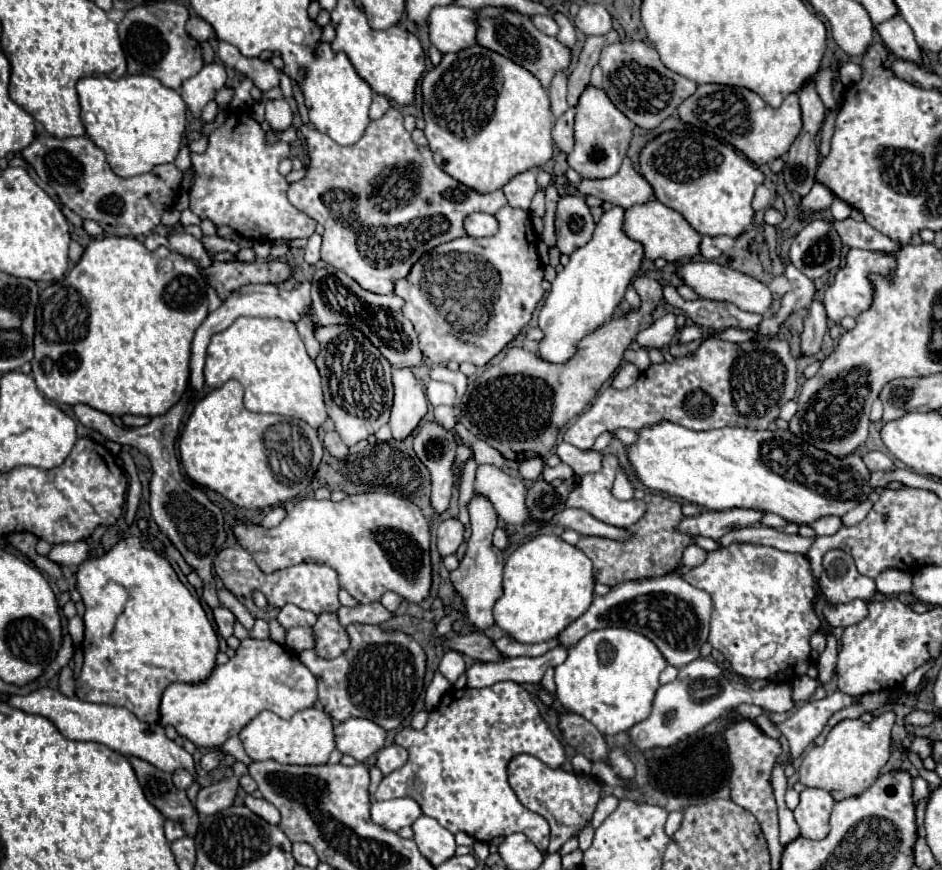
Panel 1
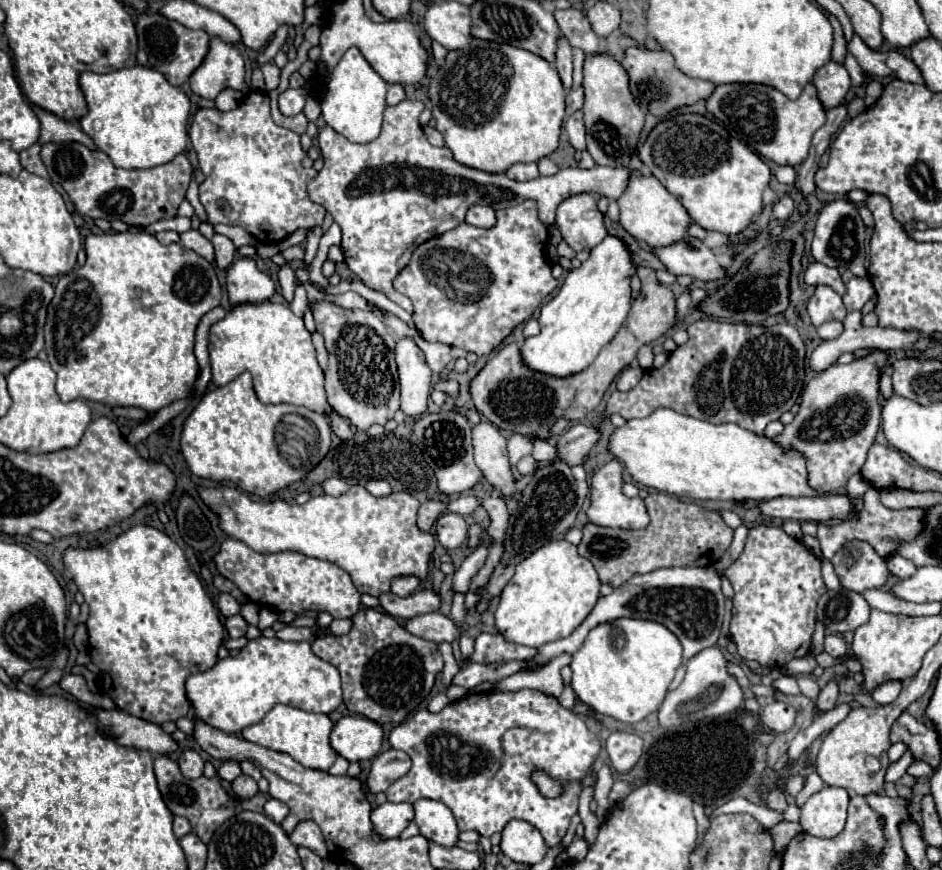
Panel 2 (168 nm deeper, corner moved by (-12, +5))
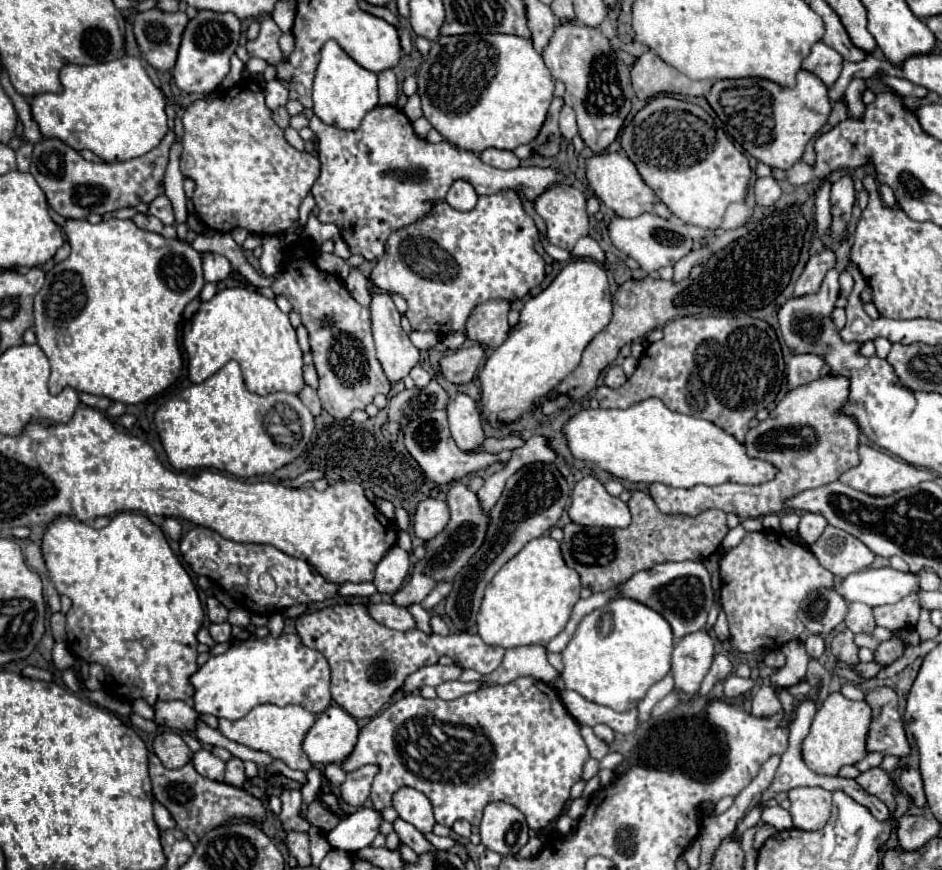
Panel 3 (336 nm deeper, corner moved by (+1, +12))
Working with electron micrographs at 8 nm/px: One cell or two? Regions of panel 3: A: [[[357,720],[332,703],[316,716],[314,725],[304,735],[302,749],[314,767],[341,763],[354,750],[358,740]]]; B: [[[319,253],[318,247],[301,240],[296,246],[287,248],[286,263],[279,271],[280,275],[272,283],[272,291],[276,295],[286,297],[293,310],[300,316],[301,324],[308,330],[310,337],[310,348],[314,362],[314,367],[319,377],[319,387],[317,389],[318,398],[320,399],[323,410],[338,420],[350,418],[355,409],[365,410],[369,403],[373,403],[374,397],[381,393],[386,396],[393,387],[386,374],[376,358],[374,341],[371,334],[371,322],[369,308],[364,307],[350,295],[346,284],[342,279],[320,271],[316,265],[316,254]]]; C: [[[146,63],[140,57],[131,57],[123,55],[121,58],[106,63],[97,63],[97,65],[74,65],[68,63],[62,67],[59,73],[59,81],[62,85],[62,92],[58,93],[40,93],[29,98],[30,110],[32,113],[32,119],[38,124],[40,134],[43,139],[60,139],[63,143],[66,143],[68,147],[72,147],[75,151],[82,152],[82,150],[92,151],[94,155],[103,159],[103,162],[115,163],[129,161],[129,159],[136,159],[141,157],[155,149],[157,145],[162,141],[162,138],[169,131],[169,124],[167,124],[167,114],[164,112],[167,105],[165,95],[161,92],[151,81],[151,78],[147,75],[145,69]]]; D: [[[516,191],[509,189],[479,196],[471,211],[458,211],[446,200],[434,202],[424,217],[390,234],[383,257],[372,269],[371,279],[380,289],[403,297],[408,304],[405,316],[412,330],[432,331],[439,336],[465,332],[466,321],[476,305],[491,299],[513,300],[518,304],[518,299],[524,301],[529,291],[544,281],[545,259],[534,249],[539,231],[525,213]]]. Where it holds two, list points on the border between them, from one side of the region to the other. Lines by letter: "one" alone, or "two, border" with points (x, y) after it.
A: one
B: one
C: one
D: one

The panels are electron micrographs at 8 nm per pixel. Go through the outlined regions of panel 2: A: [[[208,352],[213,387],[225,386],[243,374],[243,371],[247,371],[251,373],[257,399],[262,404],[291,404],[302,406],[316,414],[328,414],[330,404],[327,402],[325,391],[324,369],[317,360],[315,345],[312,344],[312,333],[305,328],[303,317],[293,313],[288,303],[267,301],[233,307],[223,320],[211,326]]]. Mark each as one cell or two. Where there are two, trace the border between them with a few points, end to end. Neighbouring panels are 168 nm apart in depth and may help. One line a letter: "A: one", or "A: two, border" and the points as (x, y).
A: one

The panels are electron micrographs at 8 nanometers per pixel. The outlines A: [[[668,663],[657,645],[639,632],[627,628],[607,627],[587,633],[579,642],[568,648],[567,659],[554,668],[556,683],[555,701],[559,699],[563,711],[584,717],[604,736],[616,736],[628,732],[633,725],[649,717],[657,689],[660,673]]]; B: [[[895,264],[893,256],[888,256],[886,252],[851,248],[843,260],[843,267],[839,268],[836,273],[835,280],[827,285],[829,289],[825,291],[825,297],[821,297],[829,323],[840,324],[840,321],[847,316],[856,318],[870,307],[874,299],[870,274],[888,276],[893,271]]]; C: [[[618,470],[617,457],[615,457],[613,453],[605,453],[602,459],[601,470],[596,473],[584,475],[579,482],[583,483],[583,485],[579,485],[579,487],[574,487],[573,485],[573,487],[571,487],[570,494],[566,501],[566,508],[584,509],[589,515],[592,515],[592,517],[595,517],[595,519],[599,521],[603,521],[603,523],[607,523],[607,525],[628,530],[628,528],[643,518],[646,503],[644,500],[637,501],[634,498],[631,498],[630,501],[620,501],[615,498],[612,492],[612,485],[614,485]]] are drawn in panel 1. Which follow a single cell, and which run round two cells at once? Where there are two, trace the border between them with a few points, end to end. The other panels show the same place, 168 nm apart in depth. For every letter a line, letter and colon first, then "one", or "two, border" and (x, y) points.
A: one
B: one
C: one

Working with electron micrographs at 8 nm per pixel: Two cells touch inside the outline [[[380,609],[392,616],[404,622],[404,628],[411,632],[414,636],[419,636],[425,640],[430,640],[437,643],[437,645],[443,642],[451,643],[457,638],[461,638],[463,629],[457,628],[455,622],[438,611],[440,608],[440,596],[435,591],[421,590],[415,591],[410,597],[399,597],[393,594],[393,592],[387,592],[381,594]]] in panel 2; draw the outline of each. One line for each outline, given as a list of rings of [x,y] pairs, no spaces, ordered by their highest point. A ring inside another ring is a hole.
[[[430,590],[415,591],[410,597],[399,597],[393,592],[387,592],[381,594],[379,599],[380,609],[401,622],[440,608],[440,596]]]
[[[439,611],[415,616],[404,622],[404,628],[414,636],[437,643],[451,643],[461,638],[463,629],[457,628],[455,622]]]

